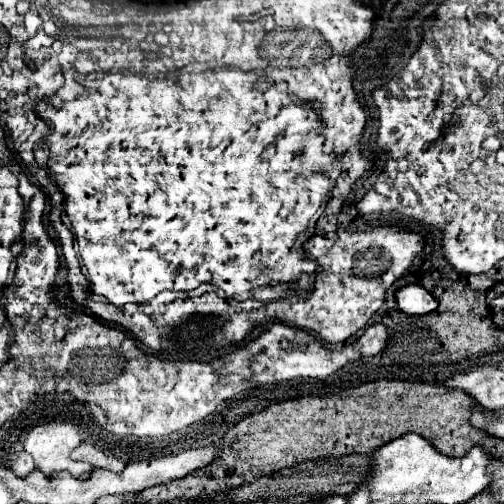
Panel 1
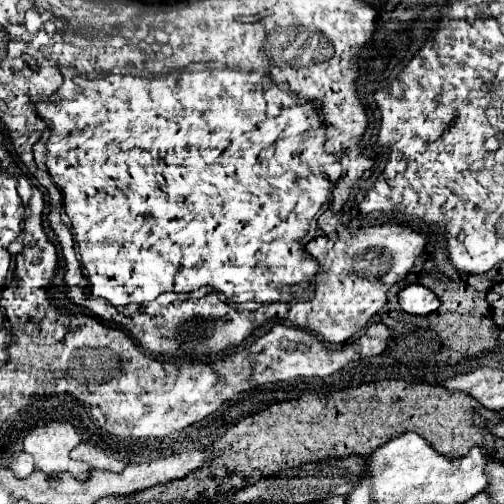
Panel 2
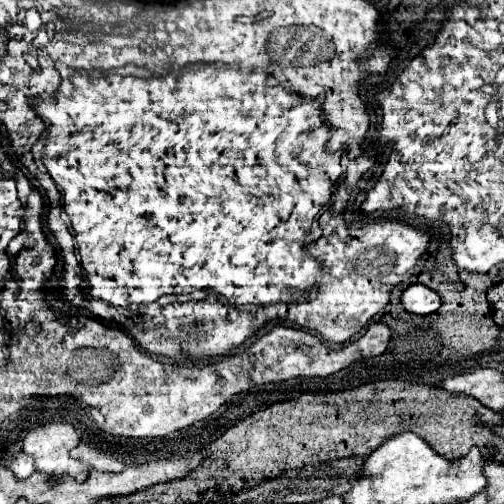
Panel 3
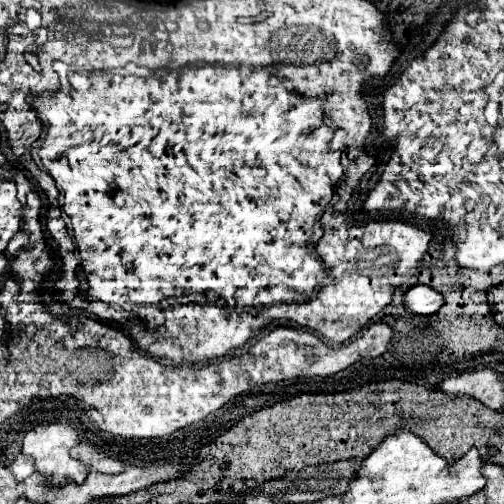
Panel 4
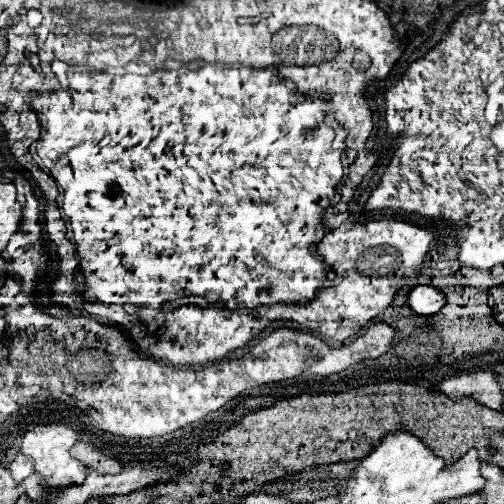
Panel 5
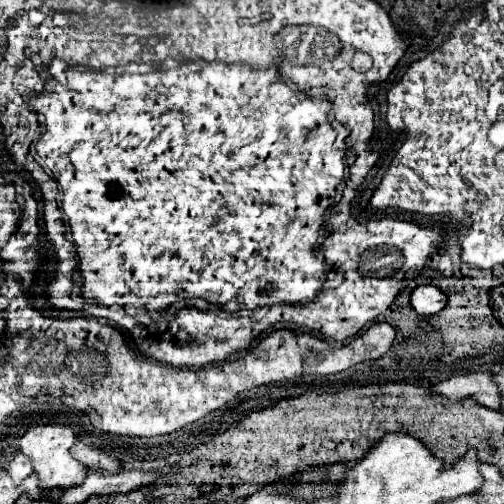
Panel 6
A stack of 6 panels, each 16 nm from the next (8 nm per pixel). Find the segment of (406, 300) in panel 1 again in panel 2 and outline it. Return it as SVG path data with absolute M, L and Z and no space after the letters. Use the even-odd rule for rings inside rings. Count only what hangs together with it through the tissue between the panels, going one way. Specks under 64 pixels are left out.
M410 284L400 292L400 306L408 314L432 314L440 306L440 298L422 284Z

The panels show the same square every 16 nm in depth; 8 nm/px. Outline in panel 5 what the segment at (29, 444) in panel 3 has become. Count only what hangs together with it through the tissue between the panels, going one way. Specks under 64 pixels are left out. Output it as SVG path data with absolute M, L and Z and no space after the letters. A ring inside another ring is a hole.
M44 424L36 426L22 438L22 454L30 456L34 462L34 470L42 478L42 486L46 488L64 488L72 484L82 484L88 468L70 456L70 448L76 444L78 436L68 424Z

